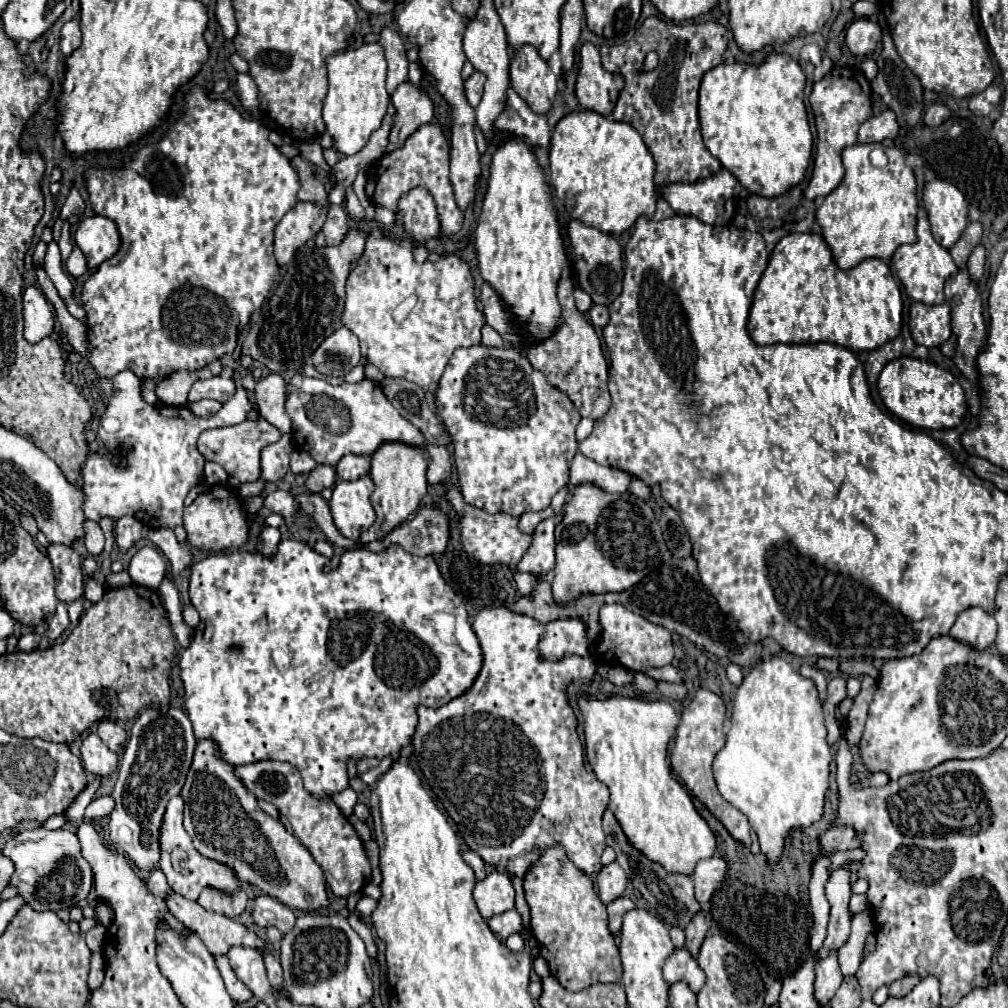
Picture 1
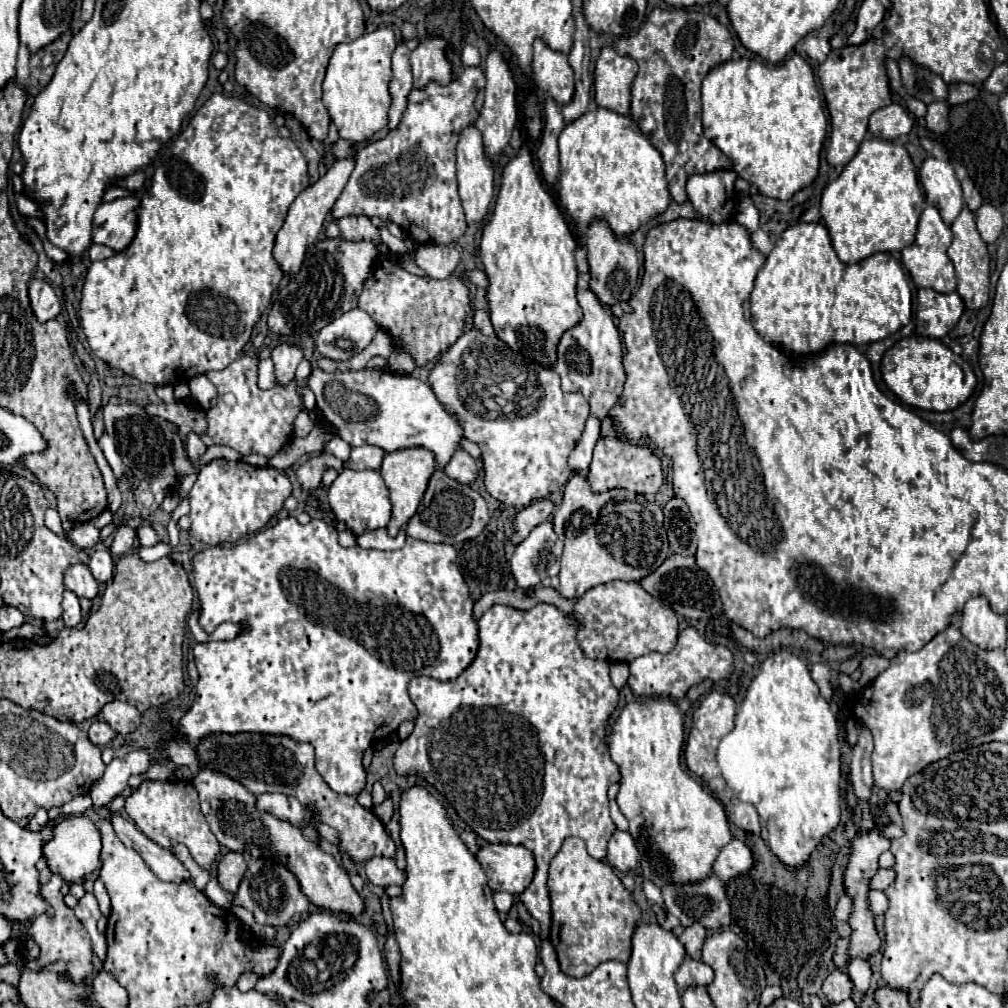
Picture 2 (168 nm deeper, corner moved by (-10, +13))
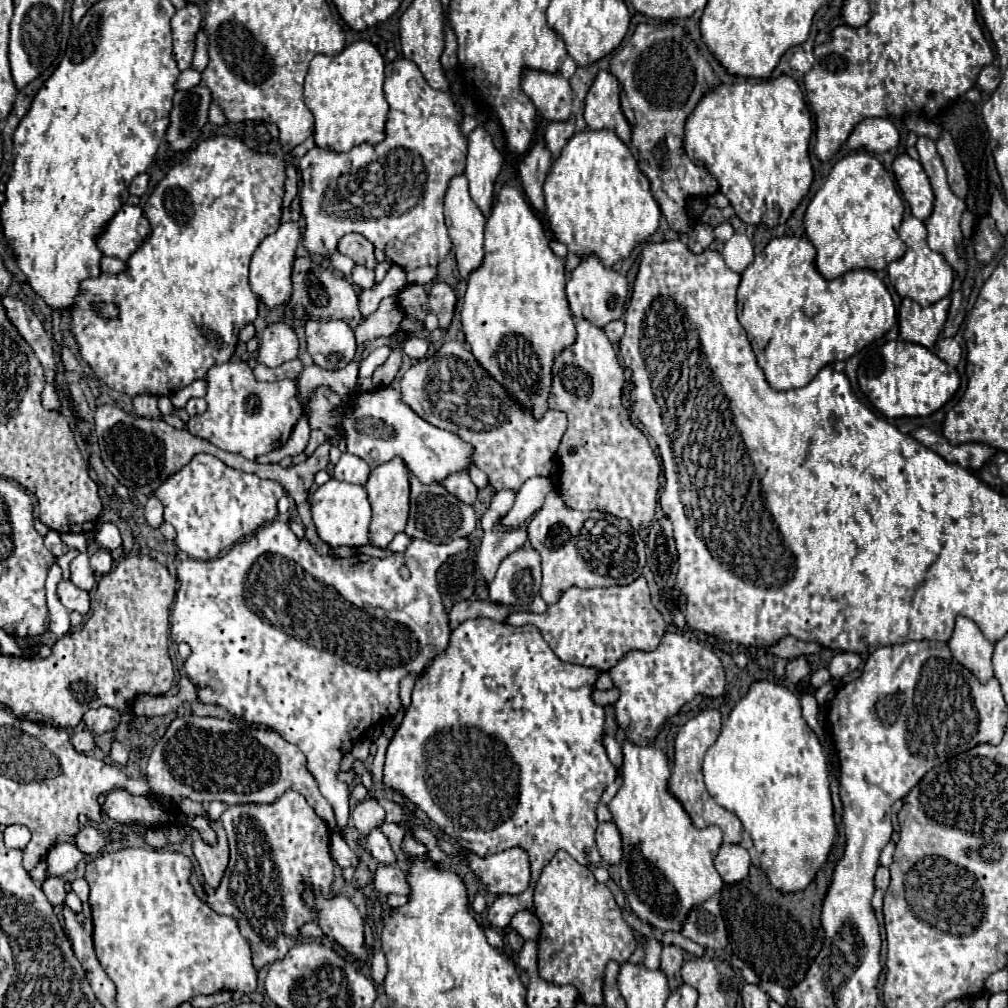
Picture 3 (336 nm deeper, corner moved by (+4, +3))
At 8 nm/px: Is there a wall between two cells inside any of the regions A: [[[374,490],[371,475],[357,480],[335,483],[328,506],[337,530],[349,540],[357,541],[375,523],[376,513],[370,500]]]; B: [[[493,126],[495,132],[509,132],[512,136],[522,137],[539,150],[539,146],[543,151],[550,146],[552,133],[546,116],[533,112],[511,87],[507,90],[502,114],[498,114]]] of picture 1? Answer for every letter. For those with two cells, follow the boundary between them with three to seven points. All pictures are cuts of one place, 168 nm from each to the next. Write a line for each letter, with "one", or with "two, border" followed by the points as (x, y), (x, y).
A: one
B: one

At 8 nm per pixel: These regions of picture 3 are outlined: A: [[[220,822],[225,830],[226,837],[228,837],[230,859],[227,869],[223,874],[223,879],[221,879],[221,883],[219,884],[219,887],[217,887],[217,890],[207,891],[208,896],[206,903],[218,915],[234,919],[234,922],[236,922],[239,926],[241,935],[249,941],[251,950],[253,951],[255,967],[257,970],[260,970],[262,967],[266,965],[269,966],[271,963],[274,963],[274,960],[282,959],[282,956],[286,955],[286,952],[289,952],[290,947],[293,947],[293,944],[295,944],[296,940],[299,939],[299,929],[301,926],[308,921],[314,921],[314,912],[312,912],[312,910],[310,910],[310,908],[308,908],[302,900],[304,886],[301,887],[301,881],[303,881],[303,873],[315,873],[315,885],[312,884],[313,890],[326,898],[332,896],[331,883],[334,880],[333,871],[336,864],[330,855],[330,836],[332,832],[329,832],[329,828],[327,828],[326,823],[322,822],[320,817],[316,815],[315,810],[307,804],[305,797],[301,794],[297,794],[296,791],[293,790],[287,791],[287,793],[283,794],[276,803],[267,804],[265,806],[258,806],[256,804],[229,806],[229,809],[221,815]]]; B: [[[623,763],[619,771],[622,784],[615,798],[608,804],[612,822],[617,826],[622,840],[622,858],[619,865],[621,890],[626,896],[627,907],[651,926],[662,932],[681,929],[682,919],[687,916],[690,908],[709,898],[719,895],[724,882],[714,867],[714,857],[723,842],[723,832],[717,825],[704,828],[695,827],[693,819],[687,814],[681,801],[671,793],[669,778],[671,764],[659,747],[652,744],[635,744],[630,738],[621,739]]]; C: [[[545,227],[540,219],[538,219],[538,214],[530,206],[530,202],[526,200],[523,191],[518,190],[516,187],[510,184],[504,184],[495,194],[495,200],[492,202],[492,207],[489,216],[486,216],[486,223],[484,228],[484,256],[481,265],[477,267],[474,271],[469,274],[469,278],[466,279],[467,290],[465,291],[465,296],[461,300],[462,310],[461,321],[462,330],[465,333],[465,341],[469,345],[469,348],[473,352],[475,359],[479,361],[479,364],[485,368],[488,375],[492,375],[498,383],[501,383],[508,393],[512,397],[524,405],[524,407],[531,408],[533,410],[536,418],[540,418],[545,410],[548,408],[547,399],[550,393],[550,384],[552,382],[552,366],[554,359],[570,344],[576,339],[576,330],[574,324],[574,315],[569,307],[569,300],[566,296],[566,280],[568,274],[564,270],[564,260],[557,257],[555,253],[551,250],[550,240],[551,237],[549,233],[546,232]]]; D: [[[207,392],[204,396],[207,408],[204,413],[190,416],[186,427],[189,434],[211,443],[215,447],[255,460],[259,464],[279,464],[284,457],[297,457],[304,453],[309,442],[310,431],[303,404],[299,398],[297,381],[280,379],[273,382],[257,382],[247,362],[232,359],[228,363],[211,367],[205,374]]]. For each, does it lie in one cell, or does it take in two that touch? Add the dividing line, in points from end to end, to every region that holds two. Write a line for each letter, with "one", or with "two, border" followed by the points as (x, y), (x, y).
A: one
B: one
C: one
D: two, border (303, 413), (294, 424), (287, 440), (280, 447), (260, 454), (255, 459)

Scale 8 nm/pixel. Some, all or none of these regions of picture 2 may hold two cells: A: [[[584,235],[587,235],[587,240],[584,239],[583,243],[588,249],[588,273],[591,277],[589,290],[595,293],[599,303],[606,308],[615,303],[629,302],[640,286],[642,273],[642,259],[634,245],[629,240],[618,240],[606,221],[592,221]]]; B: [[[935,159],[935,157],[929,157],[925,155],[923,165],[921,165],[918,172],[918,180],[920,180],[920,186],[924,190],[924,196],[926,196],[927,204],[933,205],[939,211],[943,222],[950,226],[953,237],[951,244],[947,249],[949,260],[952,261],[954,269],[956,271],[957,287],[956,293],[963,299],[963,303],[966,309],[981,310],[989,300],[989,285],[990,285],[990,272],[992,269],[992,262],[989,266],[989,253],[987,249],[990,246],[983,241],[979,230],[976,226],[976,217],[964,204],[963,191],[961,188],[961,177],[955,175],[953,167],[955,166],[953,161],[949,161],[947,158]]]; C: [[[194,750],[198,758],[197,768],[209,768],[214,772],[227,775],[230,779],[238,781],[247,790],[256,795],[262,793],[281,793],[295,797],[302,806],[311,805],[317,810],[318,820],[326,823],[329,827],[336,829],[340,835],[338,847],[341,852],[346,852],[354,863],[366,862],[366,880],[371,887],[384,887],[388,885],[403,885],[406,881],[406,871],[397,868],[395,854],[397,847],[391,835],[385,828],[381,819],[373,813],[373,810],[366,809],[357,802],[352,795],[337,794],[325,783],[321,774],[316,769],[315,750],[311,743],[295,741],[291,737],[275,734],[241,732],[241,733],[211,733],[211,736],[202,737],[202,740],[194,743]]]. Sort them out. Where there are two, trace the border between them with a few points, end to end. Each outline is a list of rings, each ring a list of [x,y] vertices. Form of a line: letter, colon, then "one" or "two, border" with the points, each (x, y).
A: one
B: two, border (964, 204), (958, 215), (950, 223), (950, 226)
C: two, border (394, 858), (376, 855), (366, 862)

